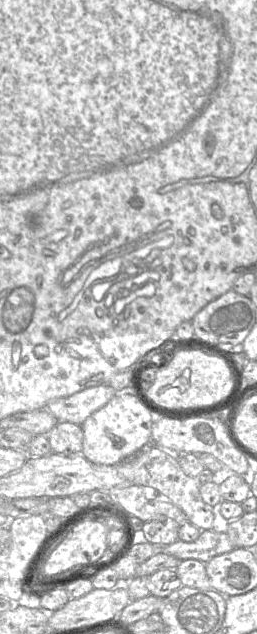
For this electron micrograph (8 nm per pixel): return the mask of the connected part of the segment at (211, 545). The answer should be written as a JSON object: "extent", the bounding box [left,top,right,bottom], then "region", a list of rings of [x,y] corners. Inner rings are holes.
{"extent":[162,529,235,563],"region":[[[212,529],[202,530],[199,537],[192,542],[176,540],[162,547],[162,552],[180,560],[197,559],[204,563],[211,558],[232,551],[235,548],[226,532]]]}

